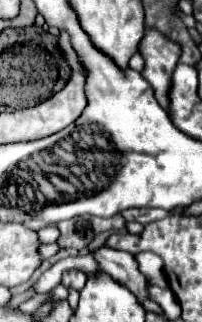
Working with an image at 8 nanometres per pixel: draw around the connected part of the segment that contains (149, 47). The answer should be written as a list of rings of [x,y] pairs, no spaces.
[[[149,28],[139,44],[139,52],[145,58],[145,70],[141,74],[155,88],[157,102],[169,112],[169,84],[181,56],[181,48],[157,30]]]

